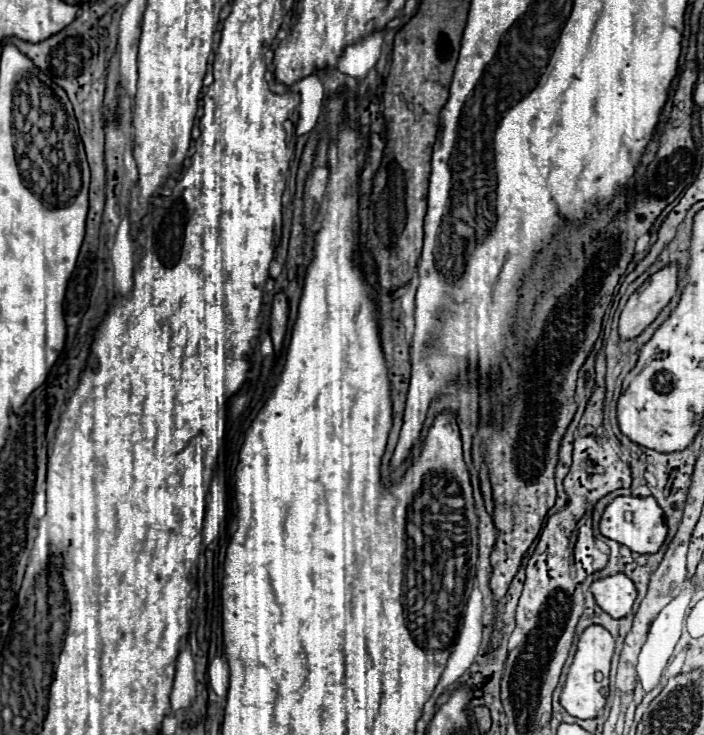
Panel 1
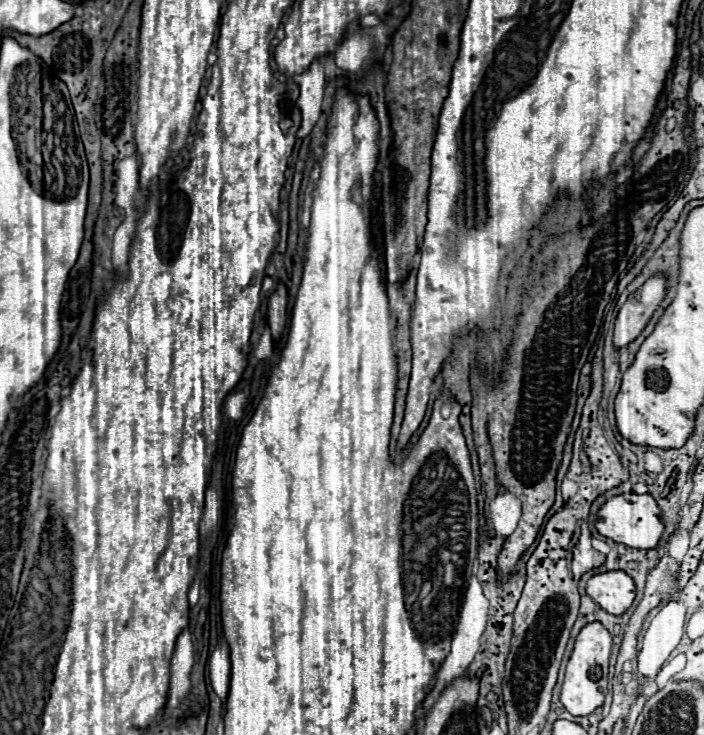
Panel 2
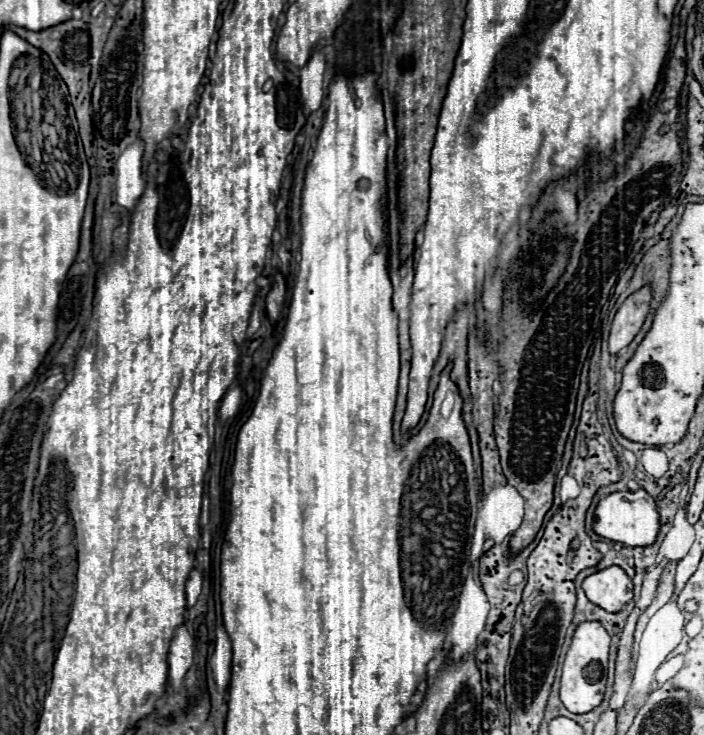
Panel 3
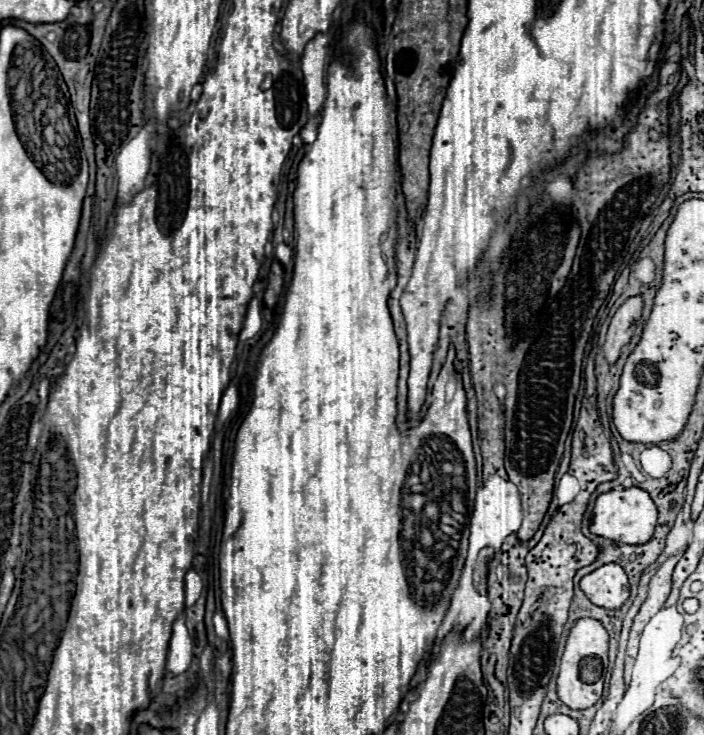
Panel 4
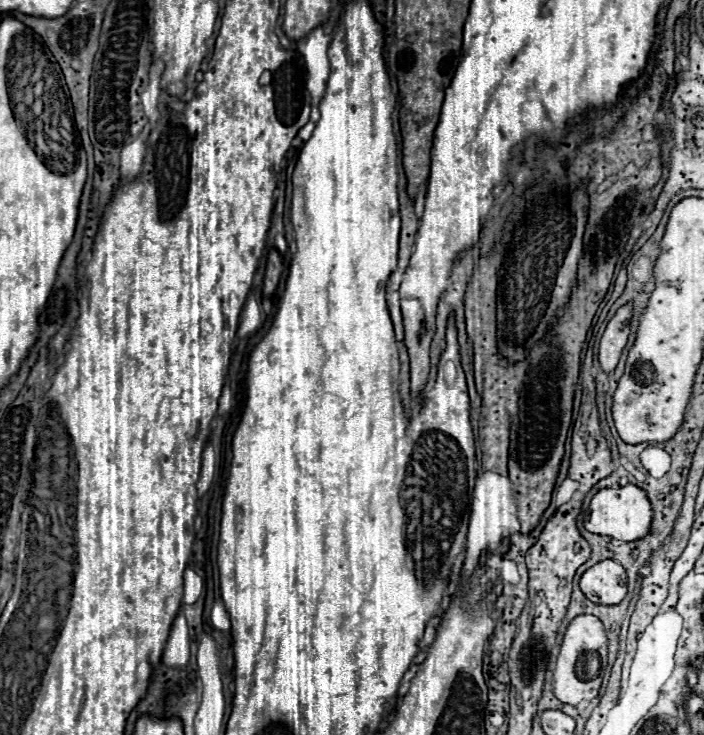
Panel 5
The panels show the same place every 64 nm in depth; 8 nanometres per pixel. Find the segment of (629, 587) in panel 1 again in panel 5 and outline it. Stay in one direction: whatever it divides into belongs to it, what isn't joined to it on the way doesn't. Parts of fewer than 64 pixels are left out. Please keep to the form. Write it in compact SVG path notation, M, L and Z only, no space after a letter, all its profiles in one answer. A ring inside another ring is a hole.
M602 560L584 572L580 590L588 600L594 600L594 604L620 604L628 592L626 570L612 560Z

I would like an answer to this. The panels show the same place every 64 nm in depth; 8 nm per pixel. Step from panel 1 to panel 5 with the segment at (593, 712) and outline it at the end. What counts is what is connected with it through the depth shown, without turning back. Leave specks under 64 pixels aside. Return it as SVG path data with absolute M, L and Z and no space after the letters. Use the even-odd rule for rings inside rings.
M590 614L576 616L570 622L570 626L566 628L566 634L564 634L564 640L560 646L560 654L556 660L556 670L554 670L556 698L570 706L578 706L582 700L594 700L600 692L606 658L608 658L608 644L606 644L606 630L604 630L602 622ZM588 672L594 672L594 678L590 678Z

